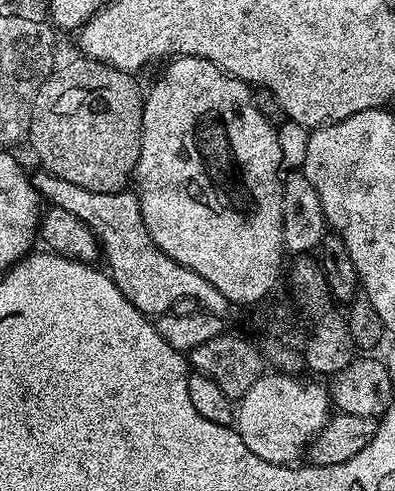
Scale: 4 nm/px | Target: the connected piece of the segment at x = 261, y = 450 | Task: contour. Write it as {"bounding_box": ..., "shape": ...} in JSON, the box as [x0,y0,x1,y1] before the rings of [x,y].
{"bounding_box":[236,373,332,464],"shape":[[[264,373],[236,403],[238,436],[260,457],[269,463],[293,464],[311,441],[322,432],[332,414],[329,390],[318,383],[301,383],[290,373]]]}

